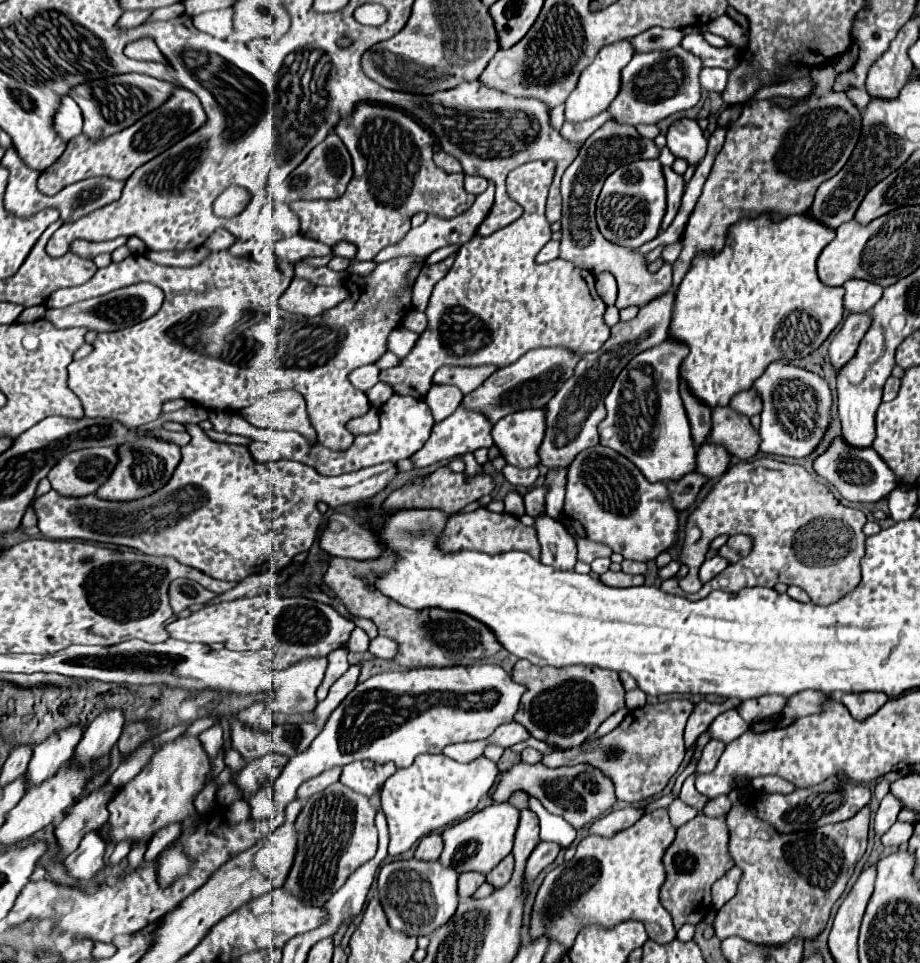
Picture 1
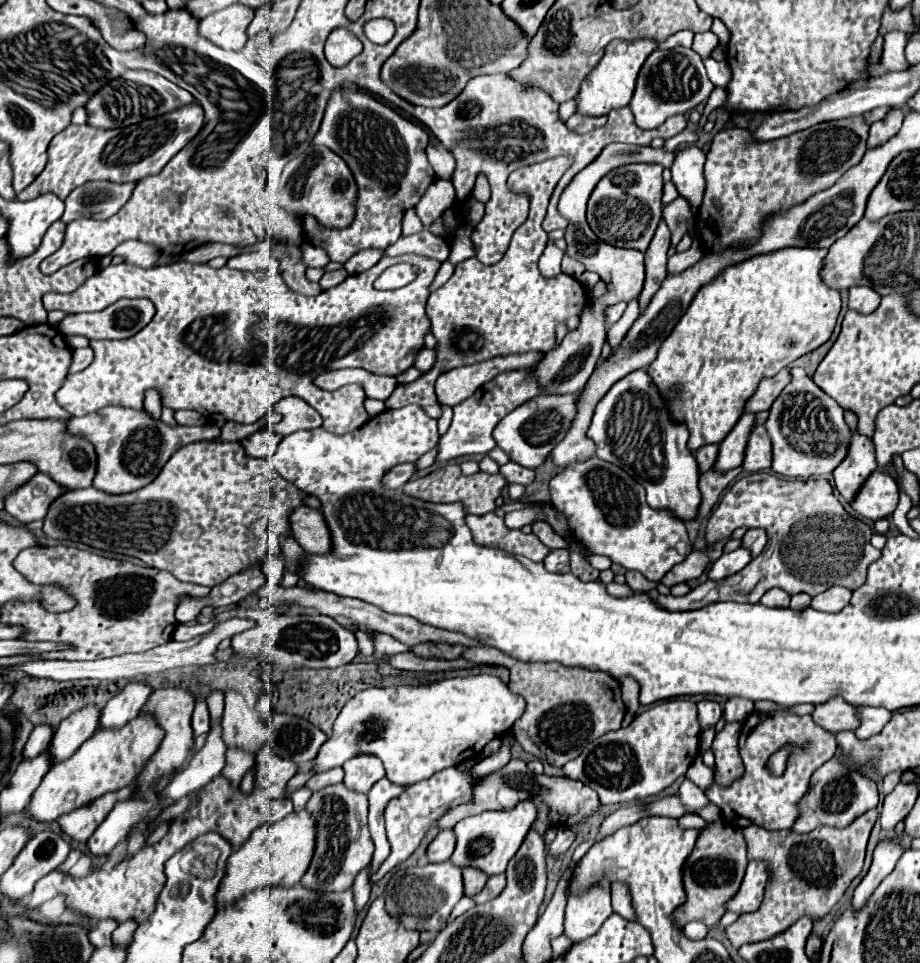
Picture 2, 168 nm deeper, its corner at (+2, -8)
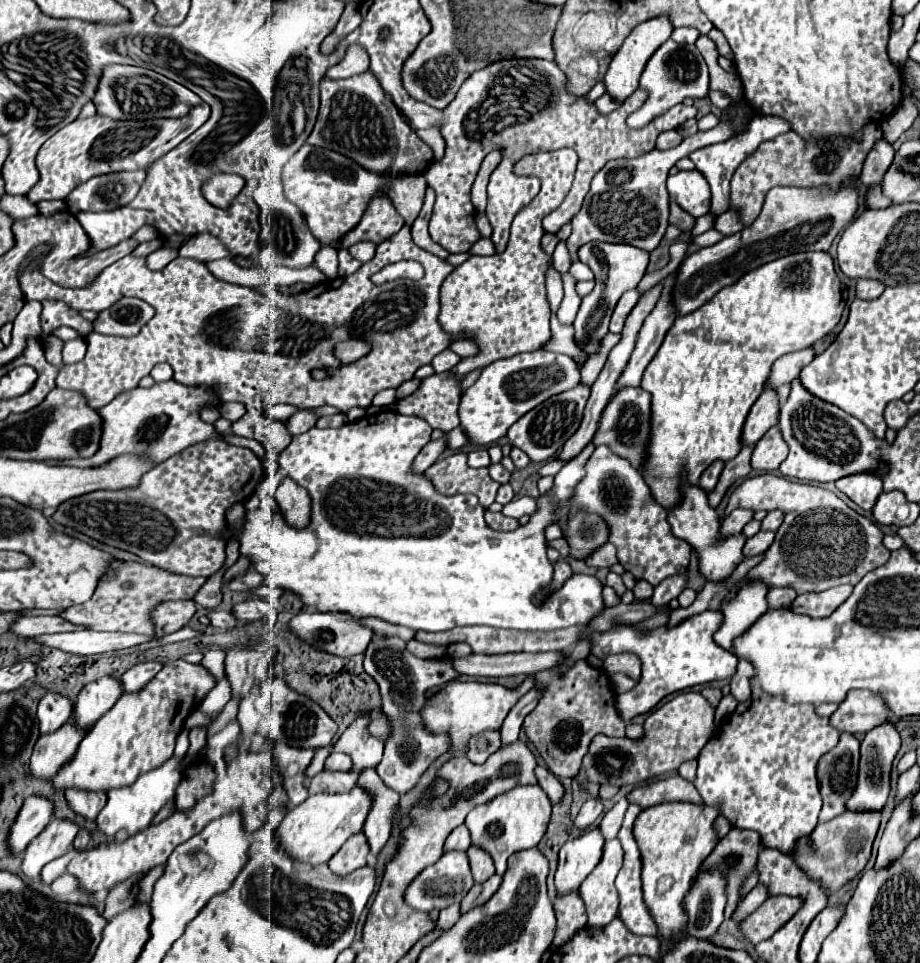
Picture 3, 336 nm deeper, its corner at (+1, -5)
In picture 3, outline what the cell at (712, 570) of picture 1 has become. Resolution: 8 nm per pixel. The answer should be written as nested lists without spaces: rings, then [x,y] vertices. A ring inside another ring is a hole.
[[[758,531],[754,537],[750,537],[744,545],[744,557],[752,557],[758,553],[764,553],[774,541],[774,533],[772,531]]]

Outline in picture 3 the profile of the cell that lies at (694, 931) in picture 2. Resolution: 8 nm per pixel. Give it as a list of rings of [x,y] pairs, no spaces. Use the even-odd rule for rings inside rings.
[[[720,869],[700,871],[692,889],[684,897],[684,911],[688,915],[686,935],[696,939],[712,937],[724,921],[726,883]]]

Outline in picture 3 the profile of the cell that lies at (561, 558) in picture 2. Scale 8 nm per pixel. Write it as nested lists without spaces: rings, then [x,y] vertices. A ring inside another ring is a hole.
[[[564,559],[556,561],[556,565],[554,565],[554,577],[552,577],[552,589],[560,589],[560,585],[562,585],[570,575],[572,575],[570,565],[568,565]]]

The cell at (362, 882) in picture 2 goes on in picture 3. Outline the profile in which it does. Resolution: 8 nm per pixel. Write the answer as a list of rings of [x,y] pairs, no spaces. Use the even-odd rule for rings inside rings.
[[[366,769],[358,777],[358,781],[360,781],[360,785],[364,785],[364,789],[374,791],[372,795],[376,797],[374,805],[372,805],[372,809],[368,813],[366,825],[364,825],[364,835],[368,839],[370,851],[376,855],[384,847],[388,837],[390,837],[390,831],[392,831],[392,809],[396,809],[396,803],[398,803],[400,797],[396,797],[396,793],[392,793],[378,779],[376,769]]]

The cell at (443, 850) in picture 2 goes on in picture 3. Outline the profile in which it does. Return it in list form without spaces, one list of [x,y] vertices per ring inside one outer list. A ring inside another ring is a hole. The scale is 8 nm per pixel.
[[[460,825],[456,827],[448,839],[446,839],[446,845],[444,845],[444,851],[452,851],[452,849],[458,849],[458,851],[466,851],[470,847],[472,839],[470,839],[470,833],[468,833],[468,827],[466,825]]]

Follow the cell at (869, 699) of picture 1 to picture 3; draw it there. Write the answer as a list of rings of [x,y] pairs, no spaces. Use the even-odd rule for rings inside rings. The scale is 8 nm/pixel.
[[[886,723],[880,725],[872,731],[866,733],[862,745],[860,745],[860,769],[858,769],[858,783],[856,789],[852,793],[852,797],[848,799],[848,809],[846,811],[856,811],[856,813],[864,813],[864,811],[878,811],[882,813],[888,795],[890,795],[890,773],[892,773],[892,761],[896,757],[900,749],[900,735],[894,729],[894,725]]]

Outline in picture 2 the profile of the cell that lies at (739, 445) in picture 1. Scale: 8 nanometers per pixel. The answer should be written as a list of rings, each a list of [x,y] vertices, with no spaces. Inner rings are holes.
[[[753,426],[747,440],[747,448],[745,448],[743,470],[759,472],[769,468],[769,464],[771,464],[771,440],[765,432],[765,426]]]

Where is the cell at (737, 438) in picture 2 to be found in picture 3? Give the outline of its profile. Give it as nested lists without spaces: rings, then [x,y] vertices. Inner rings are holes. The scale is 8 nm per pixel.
[[[764,389],[764,393],[758,397],[758,401],[752,405],[750,415],[746,419],[744,431],[742,431],[742,441],[744,445],[754,445],[760,441],[760,437],[778,423],[778,391],[776,389]]]

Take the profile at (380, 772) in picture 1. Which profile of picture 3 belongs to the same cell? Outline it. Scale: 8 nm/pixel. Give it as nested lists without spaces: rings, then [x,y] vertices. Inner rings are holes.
[[[358,717],[358,719],[342,733],[342,737],[338,739],[338,743],[331,744],[330,749],[331,753],[348,753],[348,755],[352,757],[352,761],[354,761],[354,771],[360,773],[362,769],[366,769],[366,767],[376,767],[376,765],[380,763],[384,745],[382,745],[380,737],[372,737],[372,733],[368,733],[368,717]]]

